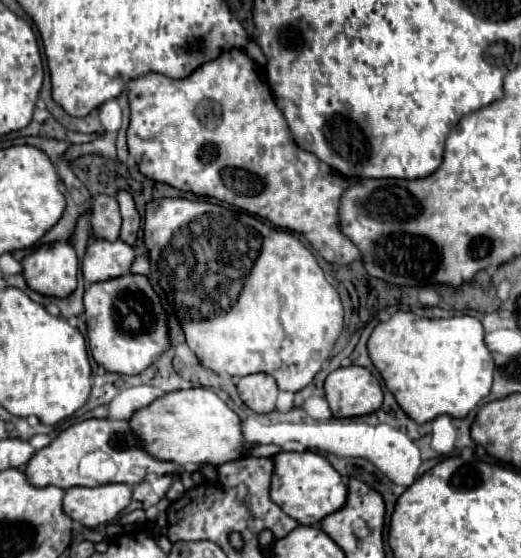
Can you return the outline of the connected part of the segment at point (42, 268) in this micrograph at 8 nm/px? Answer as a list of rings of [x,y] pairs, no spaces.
[[[69,242],[43,244],[23,258],[23,276],[31,290],[67,298],[77,288],[79,258]]]

